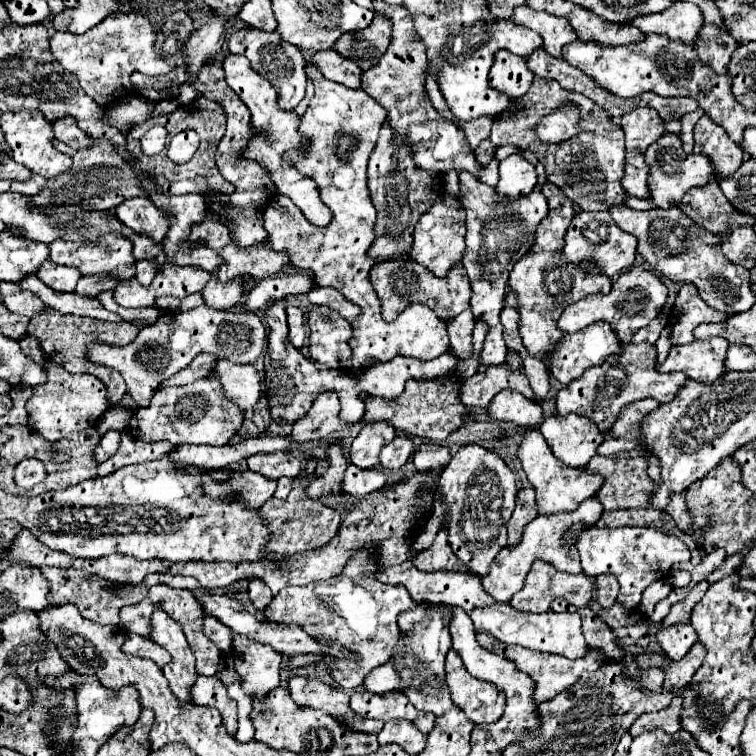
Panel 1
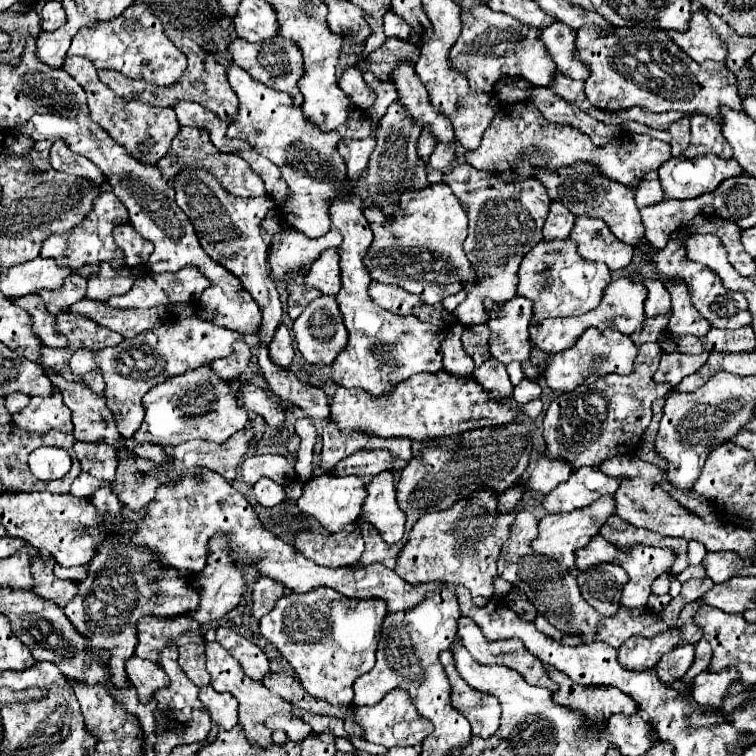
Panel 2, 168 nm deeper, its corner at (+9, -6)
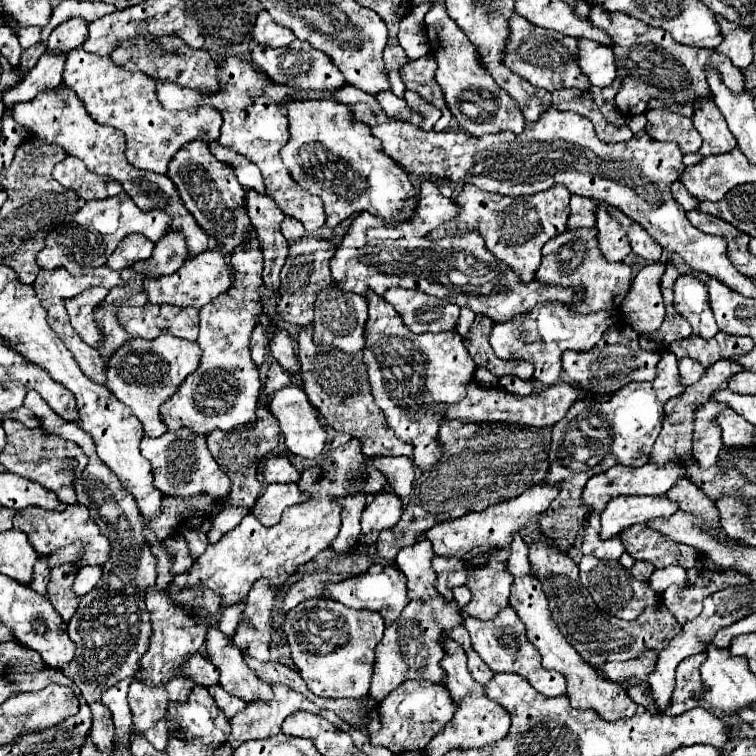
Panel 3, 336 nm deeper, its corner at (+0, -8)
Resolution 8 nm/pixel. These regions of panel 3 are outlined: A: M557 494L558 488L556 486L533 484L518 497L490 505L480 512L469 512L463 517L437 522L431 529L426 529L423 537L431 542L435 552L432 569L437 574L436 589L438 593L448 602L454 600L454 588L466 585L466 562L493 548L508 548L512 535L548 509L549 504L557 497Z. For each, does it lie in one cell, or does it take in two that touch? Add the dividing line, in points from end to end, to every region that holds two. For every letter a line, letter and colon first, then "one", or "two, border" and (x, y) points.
A: two, border (435, 556), (454, 556), (461, 558), (465, 562)

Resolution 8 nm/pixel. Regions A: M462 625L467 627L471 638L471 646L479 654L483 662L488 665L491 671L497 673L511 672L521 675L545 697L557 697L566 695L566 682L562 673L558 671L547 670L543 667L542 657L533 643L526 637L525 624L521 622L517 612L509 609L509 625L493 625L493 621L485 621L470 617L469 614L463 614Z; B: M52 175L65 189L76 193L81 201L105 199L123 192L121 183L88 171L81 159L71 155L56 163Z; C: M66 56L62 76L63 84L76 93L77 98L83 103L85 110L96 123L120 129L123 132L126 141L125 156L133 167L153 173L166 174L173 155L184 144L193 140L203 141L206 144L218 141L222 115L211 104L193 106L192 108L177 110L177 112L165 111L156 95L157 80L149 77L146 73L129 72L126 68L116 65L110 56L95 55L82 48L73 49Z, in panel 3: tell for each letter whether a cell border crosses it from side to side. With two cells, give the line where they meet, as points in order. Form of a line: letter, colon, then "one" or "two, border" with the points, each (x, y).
A: one
B: one
C: one

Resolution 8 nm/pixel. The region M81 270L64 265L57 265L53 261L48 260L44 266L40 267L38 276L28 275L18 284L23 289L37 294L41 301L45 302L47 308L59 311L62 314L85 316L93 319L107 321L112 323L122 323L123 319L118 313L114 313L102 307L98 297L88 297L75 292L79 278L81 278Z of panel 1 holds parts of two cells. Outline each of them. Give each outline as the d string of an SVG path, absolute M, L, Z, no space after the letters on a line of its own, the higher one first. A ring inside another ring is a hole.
M48 260L40 267L38 276L53 292L74 293L82 274L81 270L75 267L57 265Z
M28 275L18 284L23 289L37 294L47 308L59 311L62 314L85 316L93 319L112 323L122 323L123 319L118 313L114 313L102 307L98 297L88 297L79 293L53 292L47 287L39 276Z

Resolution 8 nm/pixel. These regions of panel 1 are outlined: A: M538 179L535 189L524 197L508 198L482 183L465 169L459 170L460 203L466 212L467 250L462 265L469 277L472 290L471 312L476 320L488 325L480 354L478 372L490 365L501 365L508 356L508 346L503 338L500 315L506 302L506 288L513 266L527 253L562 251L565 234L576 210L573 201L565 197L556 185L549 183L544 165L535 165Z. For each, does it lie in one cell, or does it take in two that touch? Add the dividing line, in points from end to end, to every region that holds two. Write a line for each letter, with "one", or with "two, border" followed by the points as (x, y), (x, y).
A: two, border (548, 182), (541, 190), (548, 204), (548, 212), (536, 227), (530, 251)

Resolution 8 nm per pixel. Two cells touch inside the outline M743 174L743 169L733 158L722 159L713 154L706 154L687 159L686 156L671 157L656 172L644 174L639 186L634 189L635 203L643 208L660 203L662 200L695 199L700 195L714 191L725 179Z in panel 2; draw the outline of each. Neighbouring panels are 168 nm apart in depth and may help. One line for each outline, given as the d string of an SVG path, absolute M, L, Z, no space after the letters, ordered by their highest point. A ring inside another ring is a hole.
M706 154L693 159L687 159L686 156L671 157L656 170L656 173L665 200L687 200L714 191L725 179L742 175L743 169L733 158L727 160L713 154Z
M656 172L644 174L643 179L639 181L639 186L634 189L634 195L635 203L639 208L665 200L658 174Z

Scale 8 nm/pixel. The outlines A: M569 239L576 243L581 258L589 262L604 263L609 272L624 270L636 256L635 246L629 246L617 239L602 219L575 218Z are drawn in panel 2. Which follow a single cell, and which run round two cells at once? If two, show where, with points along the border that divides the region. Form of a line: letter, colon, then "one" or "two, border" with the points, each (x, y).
A: one

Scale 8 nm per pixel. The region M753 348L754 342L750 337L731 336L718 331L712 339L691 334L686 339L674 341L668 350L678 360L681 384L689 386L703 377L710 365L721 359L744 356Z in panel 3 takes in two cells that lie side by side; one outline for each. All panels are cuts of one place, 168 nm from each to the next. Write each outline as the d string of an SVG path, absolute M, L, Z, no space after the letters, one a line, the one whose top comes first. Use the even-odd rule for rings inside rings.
M717 332L712 339L703 339L699 335L691 334L686 339L678 339L669 345L668 350L677 360L691 358L707 368L721 359L744 356L754 348L750 337L731 336Z
M683 358L678 360L678 369L680 373L680 381L684 386L693 385L698 378L703 377L706 368L698 361L691 358Z

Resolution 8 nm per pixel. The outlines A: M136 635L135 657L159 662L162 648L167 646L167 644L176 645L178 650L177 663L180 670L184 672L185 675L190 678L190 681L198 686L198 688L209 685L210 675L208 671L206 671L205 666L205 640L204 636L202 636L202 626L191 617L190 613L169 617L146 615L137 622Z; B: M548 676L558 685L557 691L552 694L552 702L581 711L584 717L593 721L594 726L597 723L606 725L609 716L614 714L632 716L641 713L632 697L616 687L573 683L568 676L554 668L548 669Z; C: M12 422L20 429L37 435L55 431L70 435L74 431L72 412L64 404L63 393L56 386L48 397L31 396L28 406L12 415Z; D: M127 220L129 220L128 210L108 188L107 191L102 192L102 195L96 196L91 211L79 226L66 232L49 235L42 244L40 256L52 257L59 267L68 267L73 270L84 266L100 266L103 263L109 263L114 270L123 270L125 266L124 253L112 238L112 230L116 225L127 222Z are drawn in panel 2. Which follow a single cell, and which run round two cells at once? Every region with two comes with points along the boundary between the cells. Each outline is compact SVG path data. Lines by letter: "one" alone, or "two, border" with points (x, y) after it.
A: one
B: one
C: one
D: one

